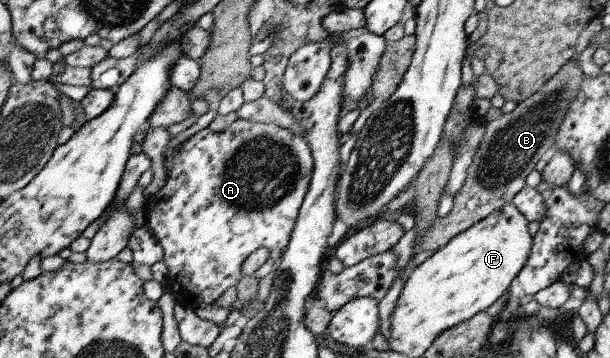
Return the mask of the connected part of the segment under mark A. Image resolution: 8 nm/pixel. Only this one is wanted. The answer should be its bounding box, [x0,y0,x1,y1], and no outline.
[145,117,313,310]

